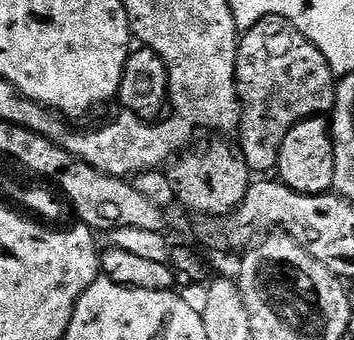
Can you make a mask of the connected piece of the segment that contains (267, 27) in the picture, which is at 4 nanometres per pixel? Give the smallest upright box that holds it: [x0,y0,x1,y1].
[236,16,338,174]

